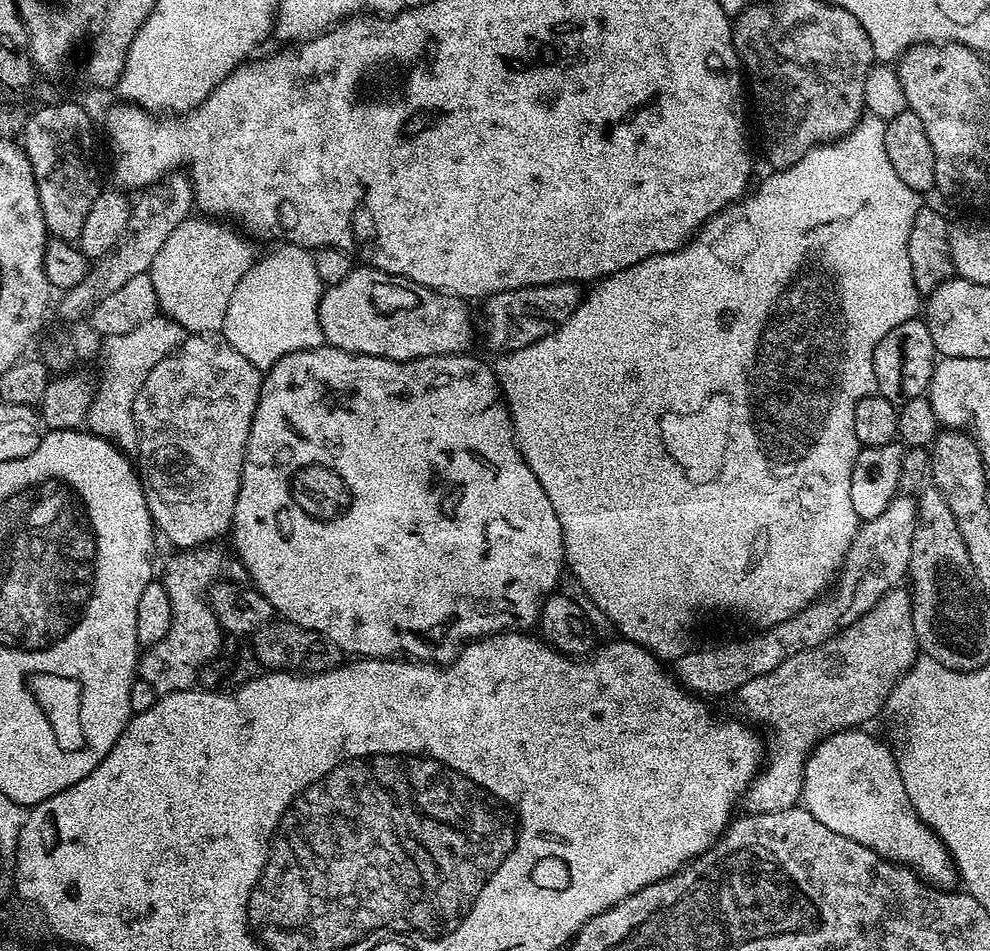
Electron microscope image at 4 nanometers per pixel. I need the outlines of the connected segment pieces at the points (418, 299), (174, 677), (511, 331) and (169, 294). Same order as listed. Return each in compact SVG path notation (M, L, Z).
M356 266L346 278L323 289L318 318L325 341L333 348L341 348L363 356L381 356L391 360L420 360L424 356L460 354L472 340L472 316L463 299L441 294L407 276L395 276L381 268Z
M201 546L181 551L179 556L180 596L178 592L172 601L170 630L166 630L166 638L162 638L162 642L147 645L138 660L138 676L150 682L157 694L191 689L197 683L201 666L216 659L221 651L222 629L206 595L222 572L220 552L216 546Z
M570 280L555 284L534 284L531 288L515 288L495 293L483 301L484 340L496 354L513 352L533 344L546 332L551 332L578 307L582 299L581 285Z
M185 218L180 225L162 242L162 250L154 258L150 275L154 282L154 294L159 311L163 315L180 323L183 331L188 334L212 334L224 327L226 306L236 289L236 283L248 272L254 263L252 244L247 235L239 236L233 225L221 222L216 218Z

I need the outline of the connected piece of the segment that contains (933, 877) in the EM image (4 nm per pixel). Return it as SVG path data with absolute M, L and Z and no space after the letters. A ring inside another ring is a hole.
M859 727L825 735L804 762L803 807L808 809L822 826L841 832L854 842L862 842L870 850L894 864L912 869L921 880L945 890L957 883L956 865L948 847L931 828L920 821L912 808L896 765L896 754L880 740L875 740Z

